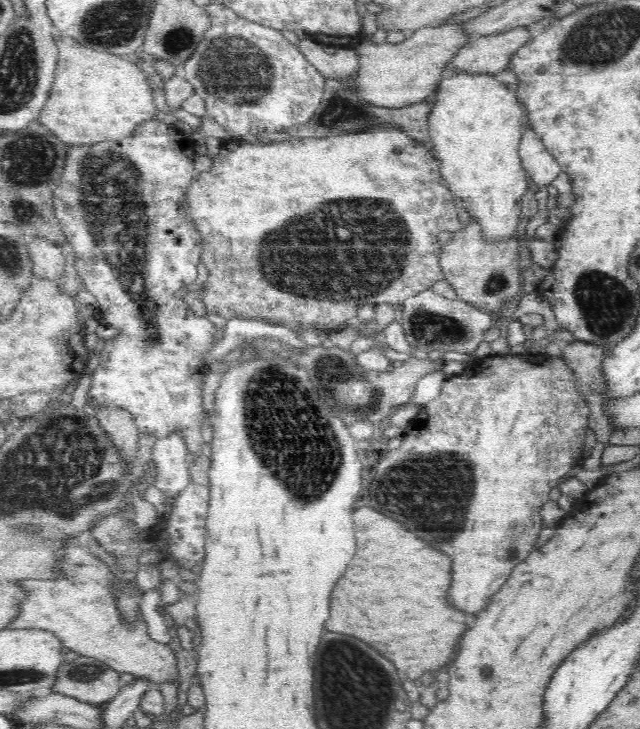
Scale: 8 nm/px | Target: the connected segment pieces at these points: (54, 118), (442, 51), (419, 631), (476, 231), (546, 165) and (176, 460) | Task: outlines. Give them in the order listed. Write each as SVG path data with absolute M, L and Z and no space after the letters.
M54 32L58 49L54 82L40 112L40 122L68 146L120 141L144 121L157 118L149 78L128 58L86 47L76 39Z
M463 23L424 27L399 43L378 44L365 38L355 46L359 60L357 75L347 84L364 102L384 108L402 108L431 99L439 81L446 76L450 60L470 40L472 36L463 31Z
M358 508L352 512L352 518L358 550L344 576L334 586L326 630L352 634L378 648L410 681L418 679L425 672L445 669L457 652L458 640L466 633L466 614L452 608L446 600L448 588L452 584L450 556L430 548L426 542L418 540L418 536L408 532L400 522L386 518L372 508Z
M472 218L472 222L443 246L440 254L440 269L458 299L474 307L496 314L505 300L513 301L520 292L520 258L516 238L504 242L489 242L481 233L481 226Z
M532 128L524 130L522 134L519 158L530 184L536 184L538 188L550 186L552 180L562 171L558 162L546 152L544 144Z
M180 434L156 440L151 454L156 469L154 486L162 491L163 496L176 498L191 483L186 454L188 450Z

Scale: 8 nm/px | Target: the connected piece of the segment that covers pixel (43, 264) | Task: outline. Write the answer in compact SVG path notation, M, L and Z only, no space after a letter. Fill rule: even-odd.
M34 240L30 242L30 258L34 262L34 274L38 278L60 278L64 276L64 254L58 246L50 244L50 240Z

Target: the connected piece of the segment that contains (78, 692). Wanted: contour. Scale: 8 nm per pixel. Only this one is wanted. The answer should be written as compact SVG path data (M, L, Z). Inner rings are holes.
M75 655L69 663L63 660L57 669L56 683L51 687L51 692L65 694L79 701L98 705L111 701L118 694L123 685L119 679L120 673L110 669L106 663L99 664L95 658Z

